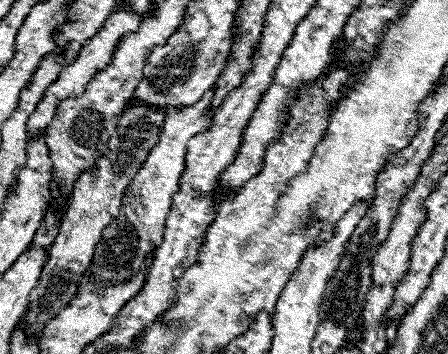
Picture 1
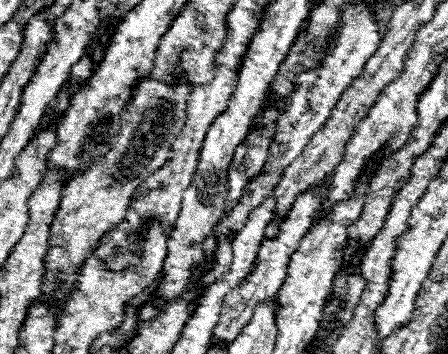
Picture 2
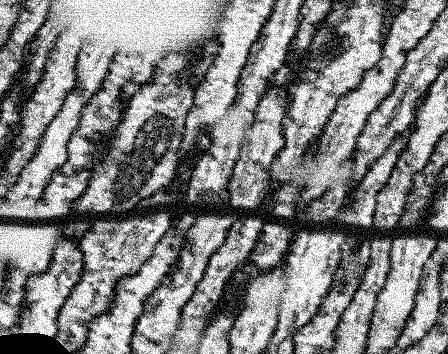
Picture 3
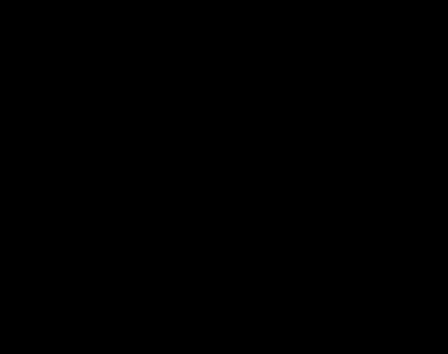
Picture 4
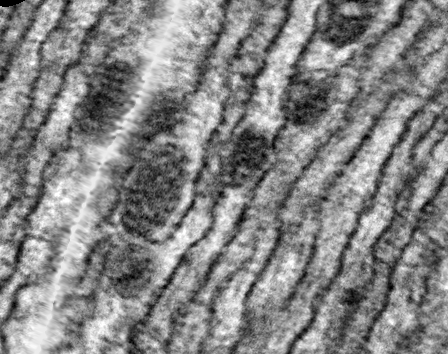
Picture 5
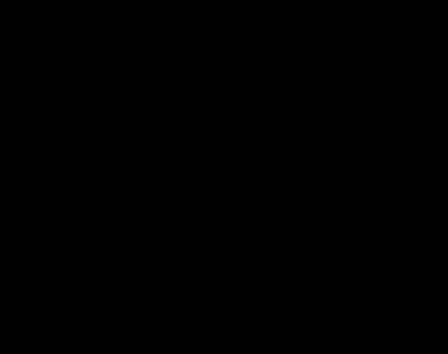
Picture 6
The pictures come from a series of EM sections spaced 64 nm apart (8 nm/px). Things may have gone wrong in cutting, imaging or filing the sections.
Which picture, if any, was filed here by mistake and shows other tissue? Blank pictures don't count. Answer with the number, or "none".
none

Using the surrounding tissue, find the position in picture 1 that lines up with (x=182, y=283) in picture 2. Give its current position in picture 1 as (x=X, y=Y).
(x=176, y=284)

